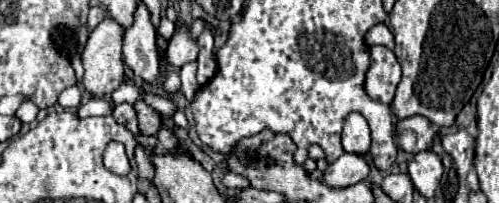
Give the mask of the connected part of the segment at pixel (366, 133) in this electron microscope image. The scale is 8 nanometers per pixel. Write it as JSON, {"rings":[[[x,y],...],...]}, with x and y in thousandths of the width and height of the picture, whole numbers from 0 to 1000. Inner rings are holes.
{"rings":[[[703,557],[691,586],[687,626],[687,734],[699,754],[731,764],[743,714],[743,645],[723,557]]]}

